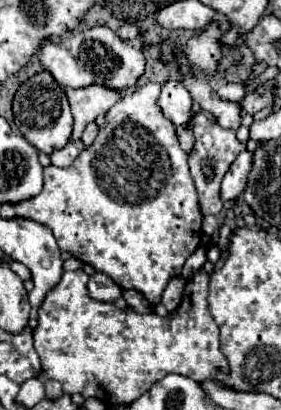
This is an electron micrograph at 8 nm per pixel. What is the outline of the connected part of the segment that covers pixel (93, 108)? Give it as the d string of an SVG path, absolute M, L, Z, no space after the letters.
M84 87L84 89L64 89L66 97L70 99L72 115L74 115L74 131L72 141L82 137L82 131L88 123L92 123L100 113L106 113L118 99L120 93L110 91L106 87Z

